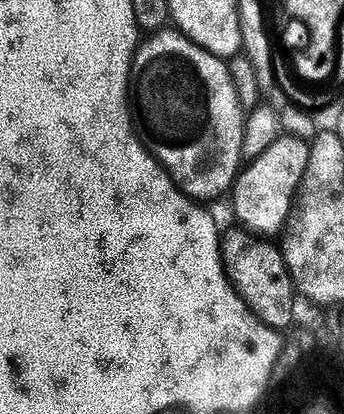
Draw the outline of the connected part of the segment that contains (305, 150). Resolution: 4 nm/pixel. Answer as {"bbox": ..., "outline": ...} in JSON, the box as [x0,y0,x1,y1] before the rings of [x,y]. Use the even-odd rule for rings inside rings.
{"bbox":[234,135,311,235],"outline":[[[300,135],[277,136],[273,144],[248,165],[249,169],[247,166],[241,172],[234,186],[236,217],[241,226],[257,235],[280,235],[285,232],[311,161],[311,144],[302,138]]]}

